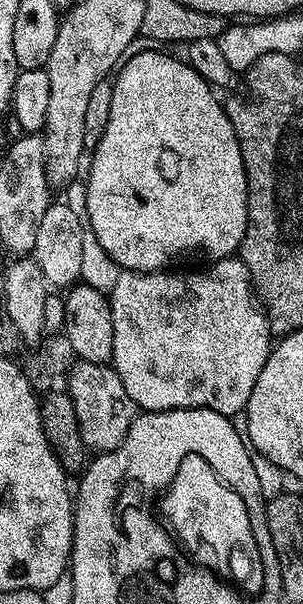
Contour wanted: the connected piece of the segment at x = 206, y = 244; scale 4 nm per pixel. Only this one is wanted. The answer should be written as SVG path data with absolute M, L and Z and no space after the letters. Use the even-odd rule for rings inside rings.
M152 50L144 51L143 54L130 56L128 61L120 66L116 76L112 81L112 112L108 115L108 127L104 127L104 139L100 139L100 143L93 149L90 161L90 174L84 177L87 189L87 217L89 232L94 233L96 239L100 241L100 245L104 247L104 251L108 253L112 260L118 264L122 271L132 273L157 273L166 271L171 268L170 265L179 257L182 261L202 261L198 263L213 263L216 261L225 261L228 257L233 257L239 252L242 240L244 239L244 231L246 230L246 212L248 211L248 191L246 190L246 172L244 171L244 159L240 155L240 143L236 139L236 131L232 127L232 123L226 114L226 106L220 100L219 94L203 79L200 75L196 75L196 71L185 60L177 61L174 57L169 57L165 51Z

